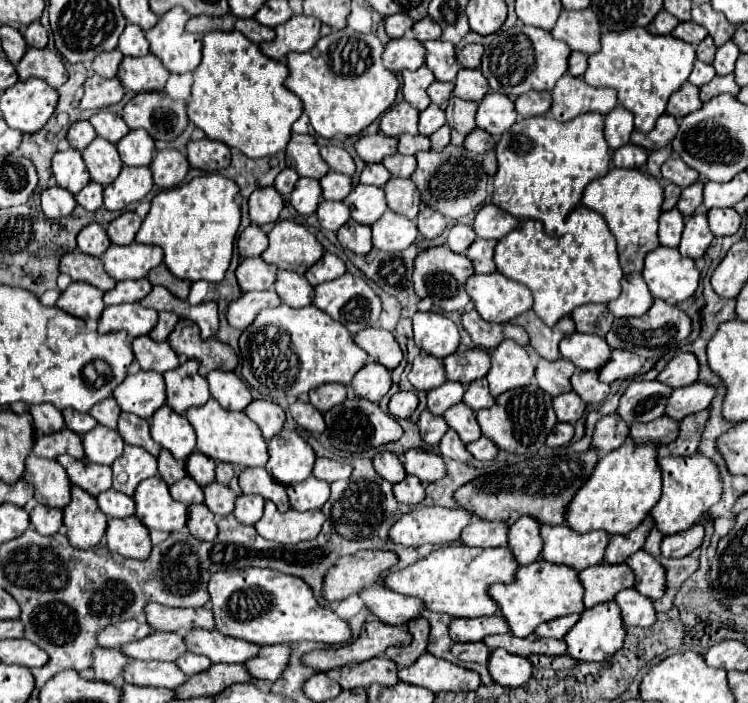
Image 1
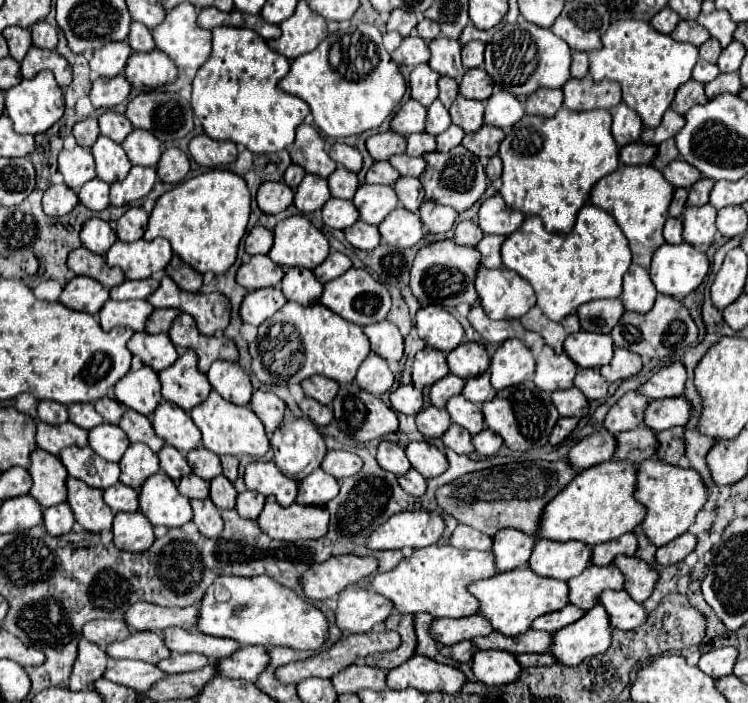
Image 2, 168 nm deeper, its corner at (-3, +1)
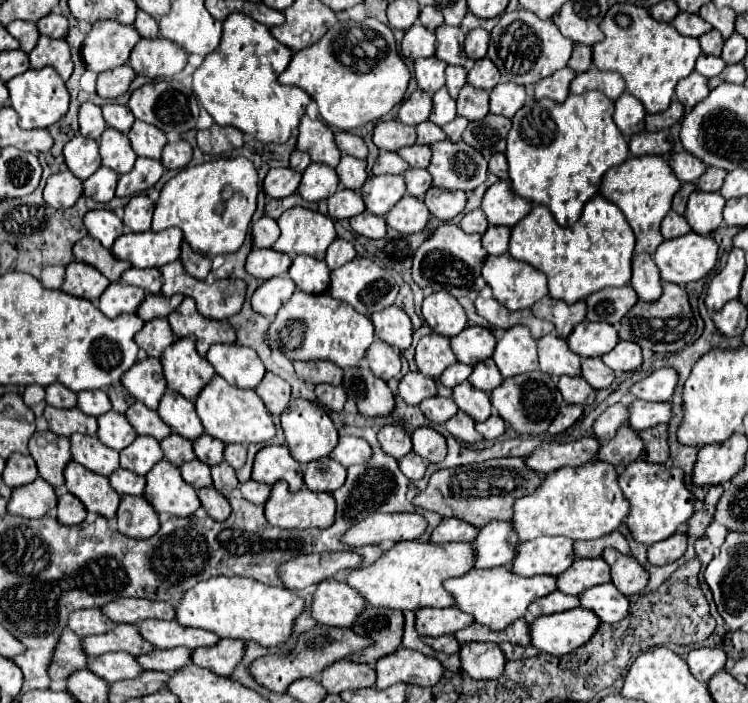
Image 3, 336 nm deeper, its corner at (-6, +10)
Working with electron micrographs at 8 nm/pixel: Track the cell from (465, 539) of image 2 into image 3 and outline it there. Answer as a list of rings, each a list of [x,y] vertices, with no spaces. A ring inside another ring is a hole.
[[[443,519],[431,533],[431,543],[449,543],[449,541],[465,541],[471,543],[477,535],[477,529],[459,519]]]

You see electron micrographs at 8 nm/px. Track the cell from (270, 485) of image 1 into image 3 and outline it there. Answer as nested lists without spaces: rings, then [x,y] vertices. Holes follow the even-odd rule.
[[[285,445],[263,447],[255,455],[251,477],[259,483],[269,485],[273,485],[279,479],[285,479],[291,491],[299,491],[303,487],[303,467],[291,457]]]

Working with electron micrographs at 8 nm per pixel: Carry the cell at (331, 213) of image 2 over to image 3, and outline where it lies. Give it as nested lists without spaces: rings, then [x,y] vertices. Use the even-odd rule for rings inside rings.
[[[339,187],[339,191],[327,199],[327,205],[329,205],[329,215],[333,219],[349,219],[365,211],[361,193],[345,187]]]

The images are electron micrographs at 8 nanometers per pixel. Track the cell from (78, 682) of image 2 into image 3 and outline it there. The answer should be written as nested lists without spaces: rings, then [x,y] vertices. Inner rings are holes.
[[[65,629],[65,633],[61,633],[61,641],[57,641],[57,649],[53,651],[53,661],[49,663],[49,677],[65,679],[85,665],[87,657],[81,651],[81,639],[71,629]]]

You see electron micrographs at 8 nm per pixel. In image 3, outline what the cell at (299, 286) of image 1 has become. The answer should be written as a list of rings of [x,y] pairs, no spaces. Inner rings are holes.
[[[297,255],[289,267],[289,275],[295,281],[297,289],[305,293],[325,293],[329,287],[329,267],[325,261],[319,261],[309,255]]]

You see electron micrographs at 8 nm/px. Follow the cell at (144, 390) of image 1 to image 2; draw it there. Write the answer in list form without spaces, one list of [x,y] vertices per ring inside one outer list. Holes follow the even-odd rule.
[[[142,366],[136,372],[128,372],[114,388],[116,400],[142,416],[152,416],[156,406],[162,402],[158,372]]]

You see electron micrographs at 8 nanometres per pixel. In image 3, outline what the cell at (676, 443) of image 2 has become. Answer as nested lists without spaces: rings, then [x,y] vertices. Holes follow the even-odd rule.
[[[655,425],[639,433],[645,449],[639,459],[651,463],[667,463],[669,461],[669,445],[667,445],[667,425]]]

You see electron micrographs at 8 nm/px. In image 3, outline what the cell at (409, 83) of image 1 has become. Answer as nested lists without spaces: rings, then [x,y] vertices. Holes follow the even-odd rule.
[[[429,57],[429,59],[417,59],[415,61],[415,79],[417,85],[427,91],[427,93],[435,93],[445,85],[445,61],[439,61],[437,57]]]

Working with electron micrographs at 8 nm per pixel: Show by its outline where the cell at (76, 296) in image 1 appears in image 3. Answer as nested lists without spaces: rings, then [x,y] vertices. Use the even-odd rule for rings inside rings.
[[[71,261],[65,269],[65,281],[61,285],[61,291],[83,297],[89,301],[97,301],[101,293],[107,289],[109,279],[101,275],[95,267],[79,261]]]

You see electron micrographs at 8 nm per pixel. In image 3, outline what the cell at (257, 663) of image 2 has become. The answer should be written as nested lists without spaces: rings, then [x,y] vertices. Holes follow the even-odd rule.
[[[219,639],[213,647],[193,649],[193,665],[209,669],[211,673],[229,677],[243,657],[243,641]]]

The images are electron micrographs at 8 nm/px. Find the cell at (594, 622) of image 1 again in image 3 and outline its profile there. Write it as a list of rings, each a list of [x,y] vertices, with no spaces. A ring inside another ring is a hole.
[[[577,607],[565,613],[553,613],[549,617],[537,617],[529,623],[531,645],[541,653],[565,655],[585,645],[599,627],[599,619],[593,611]]]

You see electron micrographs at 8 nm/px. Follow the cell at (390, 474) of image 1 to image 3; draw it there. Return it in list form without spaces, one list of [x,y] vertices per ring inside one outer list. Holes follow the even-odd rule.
[[[385,425],[385,427],[381,427],[379,443],[381,443],[381,449],[387,455],[395,457],[395,459],[401,459],[401,457],[405,457],[411,451],[411,437],[399,425]]]

